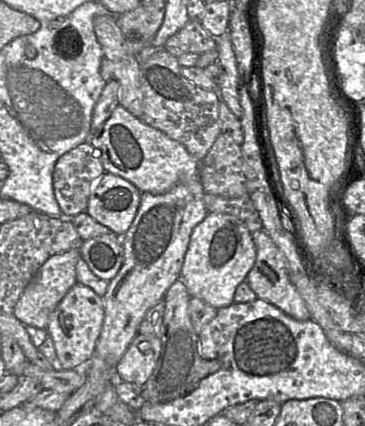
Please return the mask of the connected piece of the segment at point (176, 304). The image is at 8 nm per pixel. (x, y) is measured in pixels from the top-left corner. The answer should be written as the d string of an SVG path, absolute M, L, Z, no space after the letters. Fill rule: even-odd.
M180 278L170 286L163 299L165 311L160 331L161 352L154 371L143 386L145 401L157 404L170 403L186 396L202 379L220 369L219 360L205 360L200 355L199 335L189 314L191 296Z

